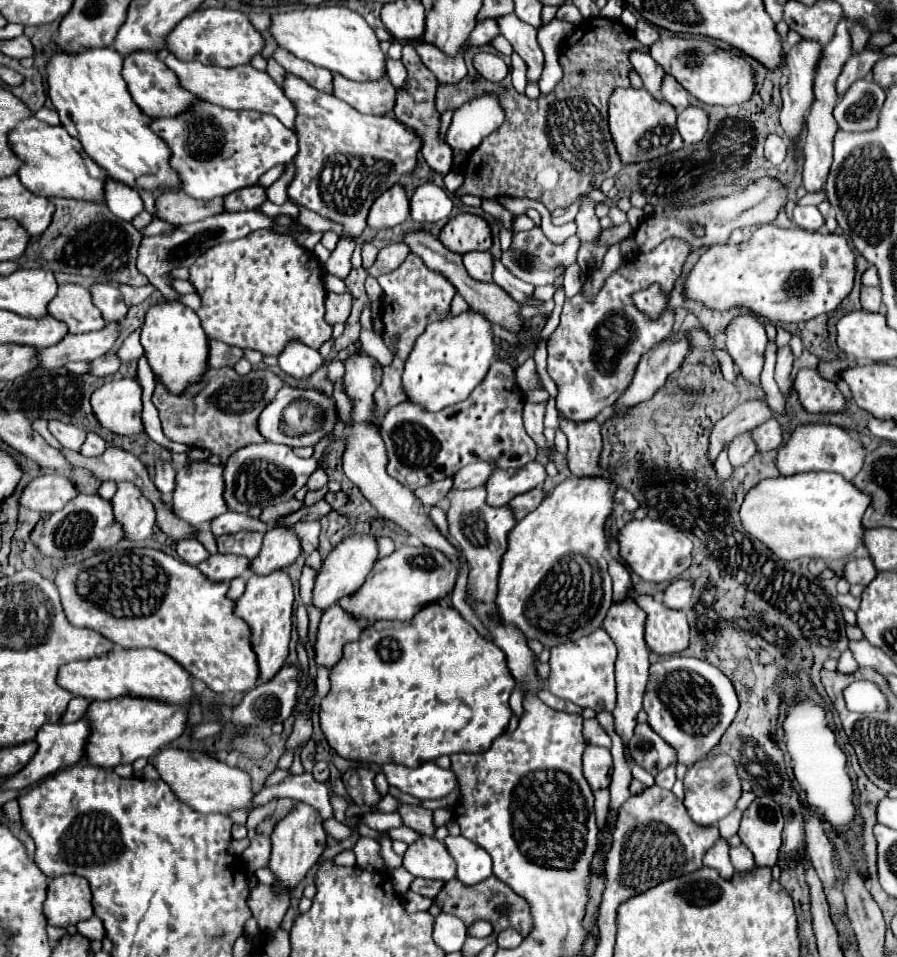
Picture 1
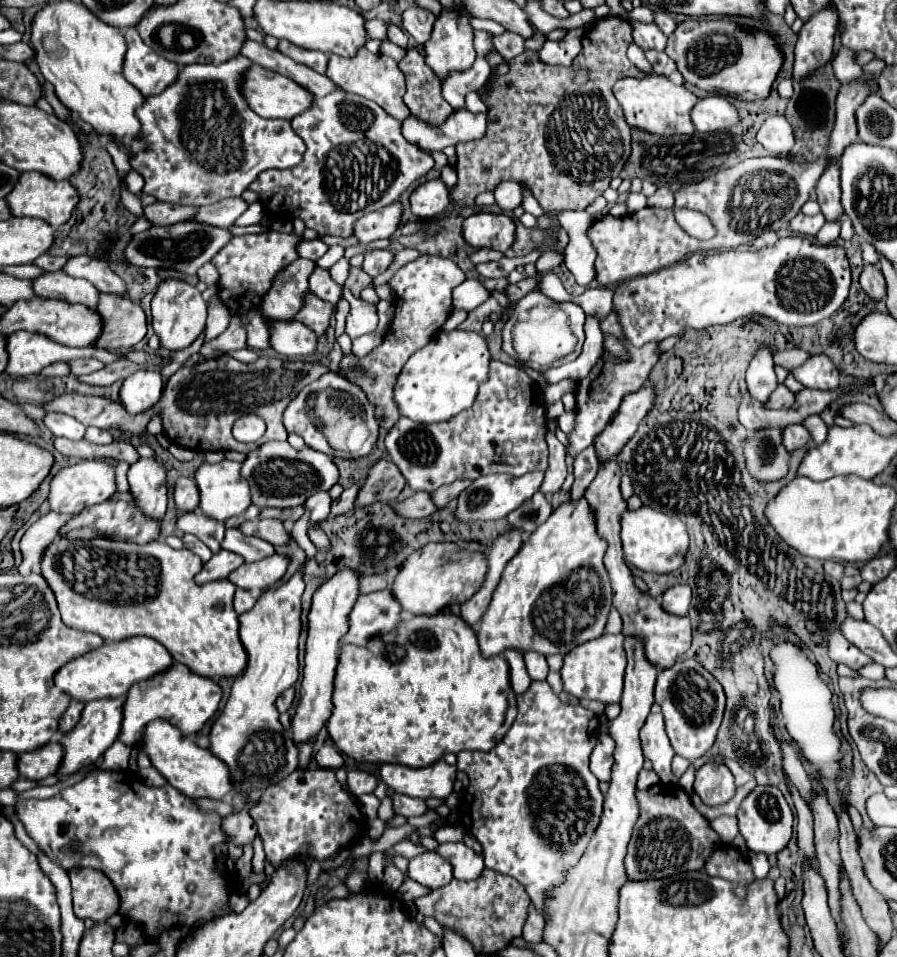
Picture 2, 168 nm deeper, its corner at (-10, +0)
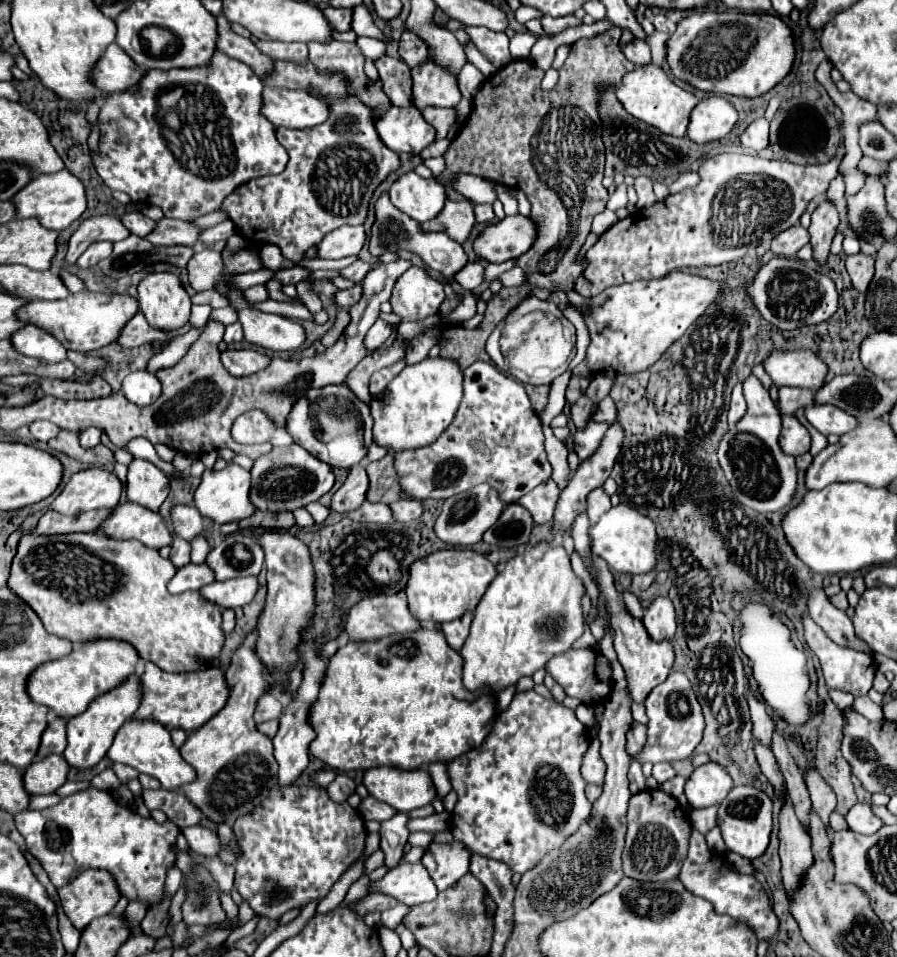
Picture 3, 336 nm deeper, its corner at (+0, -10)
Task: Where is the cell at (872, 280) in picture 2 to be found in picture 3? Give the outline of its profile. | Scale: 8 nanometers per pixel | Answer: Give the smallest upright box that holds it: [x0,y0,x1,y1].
[847,254,873,292]

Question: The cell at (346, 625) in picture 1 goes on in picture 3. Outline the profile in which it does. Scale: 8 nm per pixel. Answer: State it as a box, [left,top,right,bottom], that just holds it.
[347,596,421,640]

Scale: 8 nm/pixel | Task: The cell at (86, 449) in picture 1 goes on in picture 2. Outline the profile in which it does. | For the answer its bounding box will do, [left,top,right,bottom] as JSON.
[85,428,113,444]

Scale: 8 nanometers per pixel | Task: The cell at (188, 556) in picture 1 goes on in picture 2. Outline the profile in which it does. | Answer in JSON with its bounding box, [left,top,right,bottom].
[181,534,213,562]

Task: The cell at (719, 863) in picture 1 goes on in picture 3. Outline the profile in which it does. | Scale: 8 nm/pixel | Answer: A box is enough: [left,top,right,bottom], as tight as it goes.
[679,828,779,940]

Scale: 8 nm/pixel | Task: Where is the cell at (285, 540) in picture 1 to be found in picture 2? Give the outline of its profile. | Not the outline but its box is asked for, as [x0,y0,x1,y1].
[229,554,289,592]

